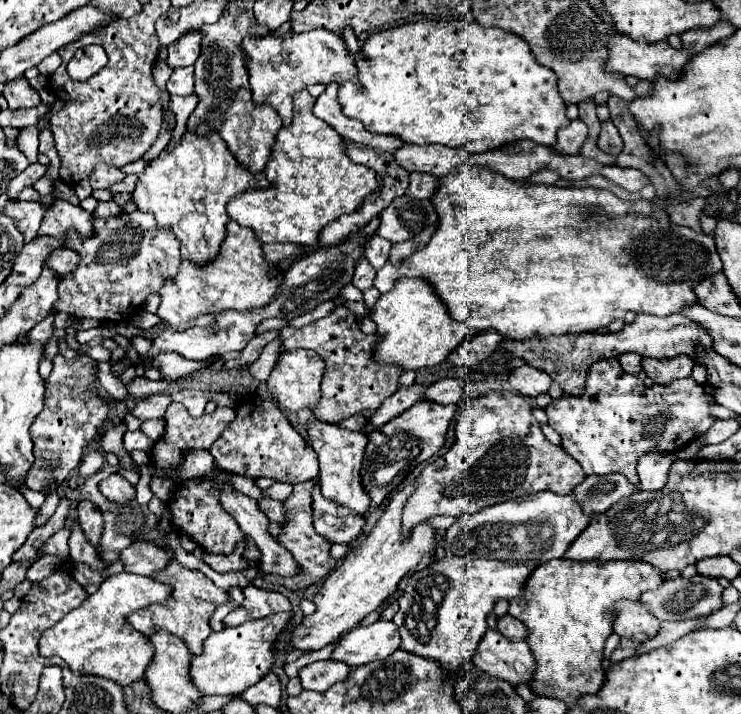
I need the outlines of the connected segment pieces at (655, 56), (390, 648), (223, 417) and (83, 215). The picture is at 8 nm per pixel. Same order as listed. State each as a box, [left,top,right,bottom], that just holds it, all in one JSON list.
[[605,33,691,81],[331,619,401,671],[151,403,235,473],[39,199,93,239]]

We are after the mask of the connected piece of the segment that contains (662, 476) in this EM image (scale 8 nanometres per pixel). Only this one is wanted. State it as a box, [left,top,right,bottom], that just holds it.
[637,451,677,491]

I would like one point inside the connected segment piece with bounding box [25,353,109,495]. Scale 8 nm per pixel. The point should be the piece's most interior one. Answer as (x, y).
(72, 415)

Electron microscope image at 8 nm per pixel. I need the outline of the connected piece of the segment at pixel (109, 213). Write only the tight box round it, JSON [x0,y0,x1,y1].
[93,199,121,219]

